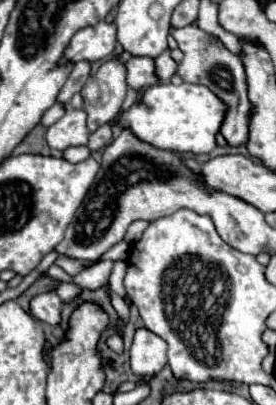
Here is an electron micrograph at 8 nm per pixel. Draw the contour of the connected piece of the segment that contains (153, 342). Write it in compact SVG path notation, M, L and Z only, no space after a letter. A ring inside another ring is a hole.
M137 329L131 347L131 371L137 377L153 377L167 363L167 343L147 329Z

